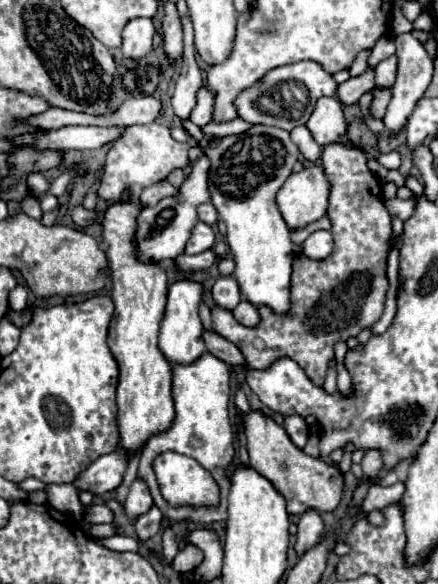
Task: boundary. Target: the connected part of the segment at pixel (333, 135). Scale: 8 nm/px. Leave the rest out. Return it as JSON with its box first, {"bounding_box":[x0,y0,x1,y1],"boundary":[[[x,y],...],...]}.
{"bounding_box":[307,98,347,146],"boundary":[[[335,98],[319,100],[315,112],[307,122],[307,128],[313,132],[315,140],[321,146],[337,142],[343,134],[347,134],[347,120],[341,102]]]}

